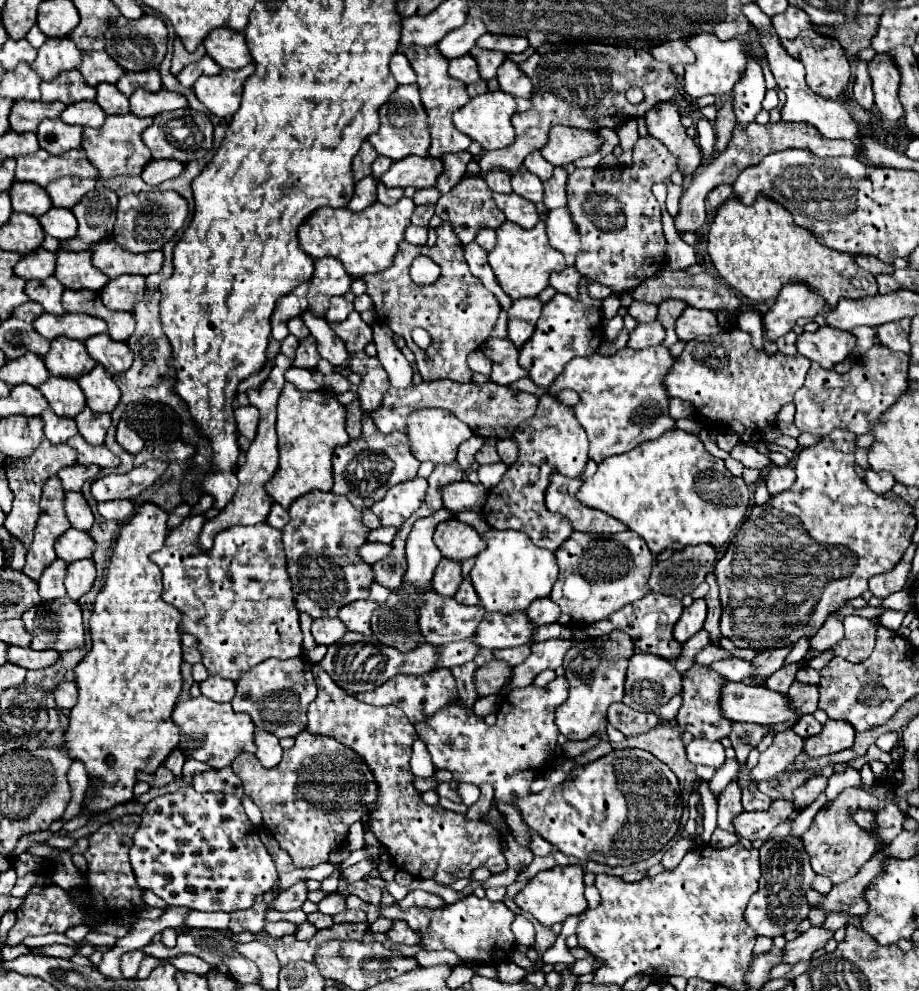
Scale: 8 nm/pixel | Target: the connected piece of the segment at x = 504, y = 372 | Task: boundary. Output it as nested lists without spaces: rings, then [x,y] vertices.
[[[490,338],[482,348],[484,356],[488,360],[492,360],[492,372],[490,372],[490,380],[496,384],[507,386],[528,376],[528,372],[524,372],[524,368],[518,366],[518,352],[512,352],[512,344],[508,344],[508,338]]]

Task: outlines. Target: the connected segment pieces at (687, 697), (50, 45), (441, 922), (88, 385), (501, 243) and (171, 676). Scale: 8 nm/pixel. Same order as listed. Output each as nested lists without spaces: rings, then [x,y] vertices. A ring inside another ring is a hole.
[[[694,664],[688,674],[682,680],[682,708],[676,716],[678,726],[684,732],[690,732],[694,738],[706,738],[706,740],[720,740],[726,738],[728,732],[732,730],[732,722],[724,720],[720,716],[720,708],[716,708],[716,700],[720,698],[720,684],[724,680],[720,676],[716,676],[716,672],[710,672],[706,666],[698,666]]]
[[[48,38],[38,50],[38,56],[32,62],[32,68],[42,80],[54,80],[60,72],[78,68],[80,60],[82,60],[82,52],[76,48],[76,44],[72,44],[72,40]]]
[[[470,894],[470,896],[466,896],[466,898],[462,898],[462,900],[458,900],[458,902],[454,902],[454,904],[448,904],[448,908],[440,908],[440,912],[432,912],[432,908],[410,908],[410,910],[400,910],[398,906],[386,906],[386,908],[382,908],[380,910],[380,916],[384,916],[384,918],[390,918],[390,920],[404,920],[408,926],[412,926],[412,928],[416,928],[420,934],[422,934],[422,942],[420,942],[420,946],[424,948],[424,950],[452,950],[452,952],[456,952],[466,964],[490,964],[492,960],[494,962],[502,962],[504,958],[508,958],[508,954],[514,950],[514,936],[512,936],[512,930],[510,930],[510,924],[514,922],[514,914],[506,908],[506,904],[504,902],[490,902],[488,898],[476,898],[474,894]]]
[[[96,364],[92,372],[78,378],[80,388],[86,396],[86,406],[92,412],[112,412],[120,400],[120,388],[112,380],[112,376]]]
[[[504,222],[496,230],[496,234],[498,234],[498,244],[488,254],[488,262],[494,270],[498,284],[510,296],[510,300],[536,298],[548,286],[550,274],[562,272],[566,268],[564,256],[560,256],[560,252],[554,252],[554,248],[548,244],[544,222],[538,222],[532,230],[524,230],[512,222]]]
[[[142,504],[120,530],[106,582],[90,616],[92,648],[74,670],[78,704],[70,710],[64,748],[72,760],[84,762],[90,782],[102,782],[102,788],[86,792],[82,802],[82,810],[90,814],[130,802],[136,774],[154,774],[180,738],[180,728],[170,718],[182,688],[180,614],[164,604],[160,568],[150,560],[150,554],[164,544],[166,518],[162,508]],[[108,758],[114,758],[114,766],[108,766]]]

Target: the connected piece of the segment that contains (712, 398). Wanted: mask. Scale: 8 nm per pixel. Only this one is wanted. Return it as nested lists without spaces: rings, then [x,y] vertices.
[[[732,328],[720,336],[690,340],[674,360],[664,386],[670,396],[690,402],[710,422],[740,420],[746,428],[758,426],[758,430],[764,430],[774,424],[780,408],[792,402],[794,392],[804,384],[810,364],[812,362],[800,354],[786,356],[778,352],[768,356],[764,350],[752,346],[746,332]]]

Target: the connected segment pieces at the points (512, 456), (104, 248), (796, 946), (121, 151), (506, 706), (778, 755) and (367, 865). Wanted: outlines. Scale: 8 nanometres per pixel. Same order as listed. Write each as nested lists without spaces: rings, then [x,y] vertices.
[[[502,438],[496,442],[496,448],[498,448],[498,454],[500,454],[500,460],[504,464],[514,464],[516,462],[516,442],[512,438]]]
[[[108,238],[108,240],[102,240],[94,246],[92,262],[108,278],[116,278],[122,274],[148,276],[148,274],[160,272],[164,256],[162,256],[162,252],[130,254],[130,252],[124,252],[114,240]]]
[[[822,926],[806,930],[796,940],[792,940],[792,942],[788,942],[784,946],[784,950],[782,950],[784,952],[784,964],[796,966],[802,960],[810,960],[816,950],[824,948],[824,944],[826,944],[828,938],[832,938],[832,932],[824,930]]]
[[[132,112],[124,116],[106,116],[106,122],[100,128],[84,128],[82,148],[86,152],[86,158],[96,166],[102,178],[112,178],[120,174],[140,176],[144,166],[152,160],[148,146],[140,138],[140,134],[150,124],[152,124],[150,118],[138,118],[138,116],[132,116]]]
[[[558,676],[542,688],[530,684],[526,688],[510,690],[500,704],[494,726],[488,726],[474,712],[466,710],[458,698],[440,708],[436,716],[416,724],[418,738],[426,744],[436,768],[450,770],[458,782],[490,782],[494,786],[494,798],[498,800],[496,808],[506,818],[516,842],[524,846],[530,842],[530,832],[520,812],[516,812],[514,800],[530,794],[530,784],[540,774],[542,760],[548,760],[550,752],[556,748],[558,732],[554,724],[554,710],[556,704],[566,698],[568,682],[564,676]]]
[[[792,729],[777,733],[770,748],[760,754],[756,768],[740,770],[740,786],[746,788],[750,782],[768,780],[782,774],[784,768],[788,768],[796,760],[802,748],[804,748],[804,740]]]
[[[362,860],[362,862],[358,862],[358,864],[354,864],[354,866],[346,868],[346,870],[342,870],[342,878],[344,878],[346,882],[362,880],[362,878],[374,874],[376,866],[378,866],[378,860],[374,860],[374,862],[370,862],[370,860]]]

